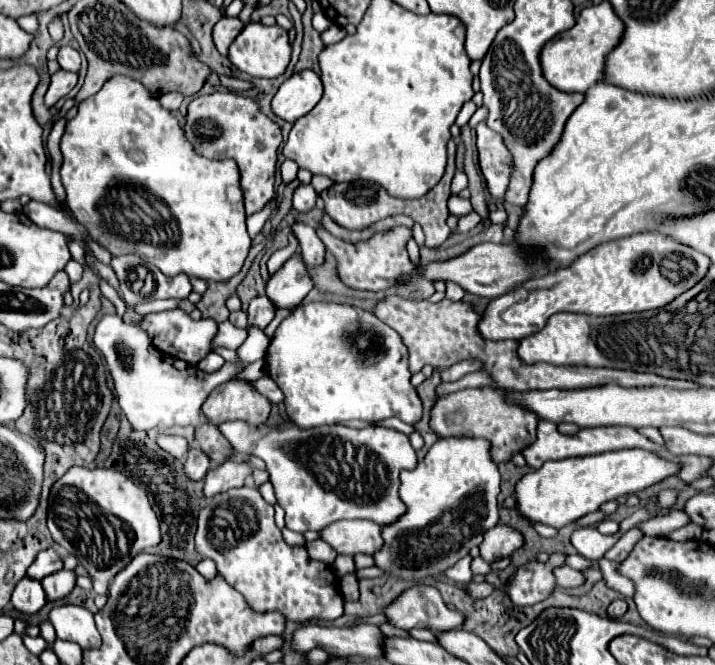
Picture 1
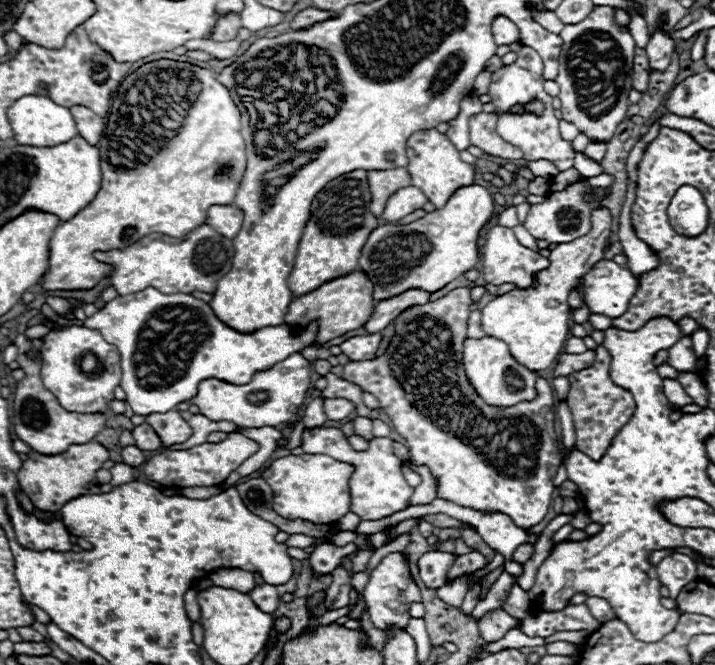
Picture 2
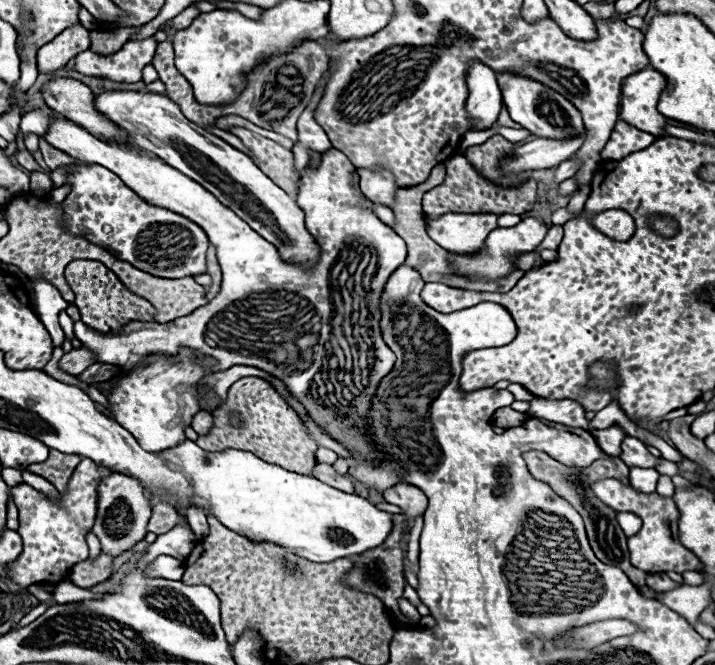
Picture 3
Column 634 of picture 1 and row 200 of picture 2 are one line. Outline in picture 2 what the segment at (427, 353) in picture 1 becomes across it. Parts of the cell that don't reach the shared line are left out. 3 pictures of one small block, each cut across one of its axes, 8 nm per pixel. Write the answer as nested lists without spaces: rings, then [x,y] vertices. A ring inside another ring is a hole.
[[[394,168],[394,170],[370,170],[368,172],[368,186],[372,192],[372,204],[370,210],[378,218],[384,212],[384,206],[388,198],[400,190],[400,186],[410,186],[410,174],[406,168]]]

